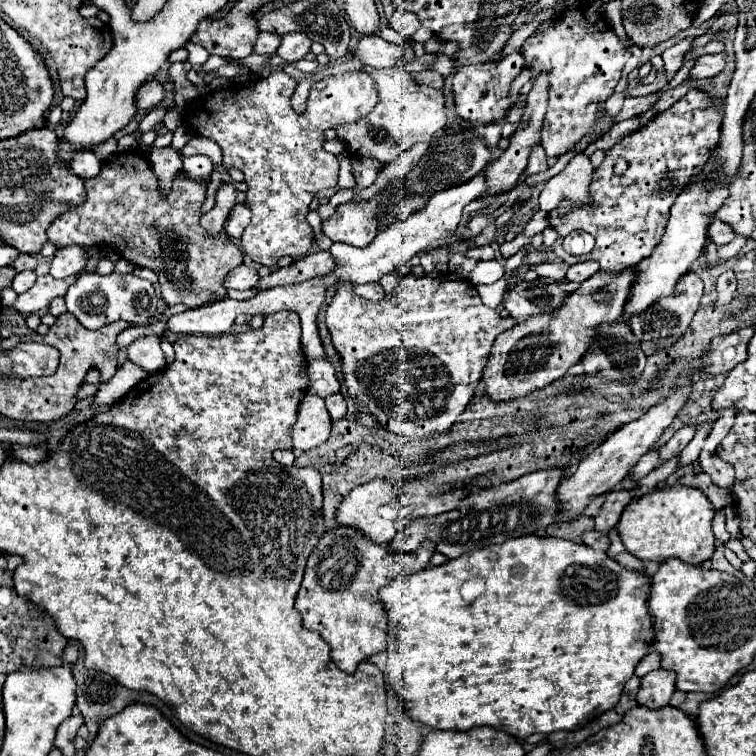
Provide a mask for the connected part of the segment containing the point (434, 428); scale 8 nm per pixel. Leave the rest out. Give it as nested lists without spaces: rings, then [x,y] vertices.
[[[406,275],[398,281],[396,293],[382,301],[362,299],[354,293],[352,283],[340,281],[340,287],[326,309],[326,325],[332,343],[342,357],[344,381],[356,405],[362,411],[376,415],[380,425],[396,435],[428,437],[432,433],[444,433],[456,423],[458,415],[474,397],[494,339],[514,327],[516,321],[512,317],[500,317],[496,309],[486,307],[470,281]]]

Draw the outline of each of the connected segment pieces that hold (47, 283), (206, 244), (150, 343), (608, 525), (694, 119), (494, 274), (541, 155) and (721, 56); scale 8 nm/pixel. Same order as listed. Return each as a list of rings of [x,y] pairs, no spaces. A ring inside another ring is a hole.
[[[40,275],[36,279],[36,283],[32,285],[32,289],[18,295],[16,303],[12,305],[12,311],[20,313],[20,315],[30,315],[30,313],[36,313],[40,309],[46,309],[48,303],[54,297],[62,297],[74,281],[76,281],[76,277],[54,279],[52,275]]]
[[[138,151],[138,153],[128,153],[128,155],[116,155],[112,161],[106,161],[100,177],[88,179],[84,181],[84,185],[88,193],[86,203],[60,215],[48,227],[48,239],[52,243],[56,243],[58,247],[108,245],[118,255],[126,257],[130,263],[138,267],[148,267],[158,275],[158,283],[162,287],[162,299],[166,301],[166,305],[182,303],[188,309],[196,309],[196,307],[206,305],[212,299],[220,299],[226,295],[226,289],[220,285],[220,281],[234,267],[242,263],[242,253],[224,231],[218,237],[210,237],[200,227],[200,215],[202,215],[200,207],[206,199],[208,183],[196,183],[196,181],[190,181],[184,173],[178,173],[168,197],[160,197],[158,181],[152,173],[152,167],[148,165],[146,155]]]
[[[144,335],[138,337],[130,347],[128,347],[128,359],[148,373],[156,373],[164,369],[164,353],[160,349],[160,337],[162,335]]]
[[[610,491],[604,495],[606,501],[600,509],[600,513],[596,515],[596,531],[600,533],[608,533],[610,529],[614,529],[620,521],[620,515],[624,511],[624,507],[630,503],[630,491]]]
[[[690,89],[680,101],[658,113],[648,125],[626,135],[620,143],[606,151],[602,165],[596,169],[596,179],[592,175],[588,205],[581,206],[564,200],[549,213],[552,217],[548,217],[548,221],[558,231],[552,251],[566,263],[584,259],[566,255],[562,249],[562,239],[572,231],[586,231],[596,239],[596,245],[586,259],[598,261],[602,271],[616,273],[650,257],[664,235],[670,207],[674,205],[676,197],[690,183],[696,169],[706,165],[710,153],[718,145],[720,121],[722,107],[704,93]],[[616,157],[624,157],[628,161],[624,175],[616,175],[612,171]]]
[[[480,261],[476,269],[470,273],[470,281],[476,283],[496,283],[504,277],[504,267],[500,261]]]
[[[538,145],[536,149],[532,149],[532,155],[530,155],[530,161],[528,161],[528,167],[524,171],[524,177],[530,177],[530,175],[536,175],[536,173],[542,173],[548,169],[548,163],[546,163],[546,153],[544,149]]]
[[[716,53],[716,55],[702,55],[696,59],[694,67],[690,69],[692,79],[708,79],[724,71],[726,67],[726,53]]]

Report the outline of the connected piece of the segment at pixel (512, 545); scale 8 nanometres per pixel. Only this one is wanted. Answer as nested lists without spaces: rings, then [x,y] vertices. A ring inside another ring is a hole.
[[[518,537],[508,539],[502,545],[492,545],[474,553],[466,553],[458,559],[446,561],[440,567],[428,567],[420,573],[398,577],[380,589],[380,601],[388,613],[388,665],[386,677],[394,689],[398,700],[403,703],[404,711],[414,721],[424,723],[432,729],[458,729],[466,731],[478,725],[490,725],[502,729],[504,733],[526,739],[532,733],[554,733],[554,731],[576,731],[586,723],[594,721],[602,713],[610,711],[622,695],[624,683],[634,675],[640,659],[650,651],[650,639],[654,637],[654,629],[648,615],[648,593],[650,579],[642,573],[628,571],[610,559],[606,553],[588,549],[586,545],[578,545],[574,541],[558,539],[558,537]],[[472,577],[482,577],[486,581],[486,593],[476,601],[466,603],[460,595],[460,587],[464,581]]]

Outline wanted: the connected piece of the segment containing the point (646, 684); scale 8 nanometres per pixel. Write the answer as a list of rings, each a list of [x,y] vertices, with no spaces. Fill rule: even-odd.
[[[656,669],[640,679],[640,691],[636,695],[636,701],[648,709],[660,709],[670,703],[674,691],[676,691],[674,673],[666,669]]]

